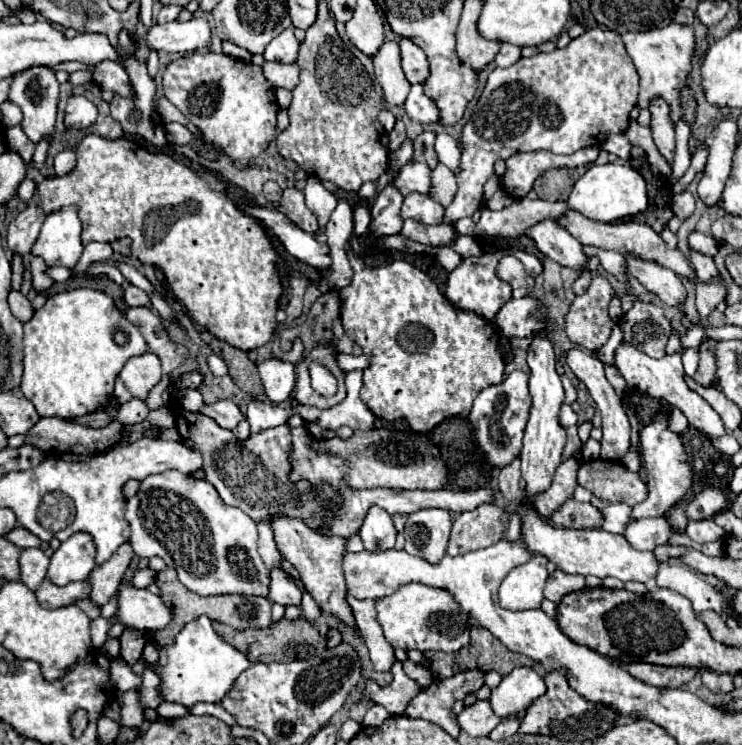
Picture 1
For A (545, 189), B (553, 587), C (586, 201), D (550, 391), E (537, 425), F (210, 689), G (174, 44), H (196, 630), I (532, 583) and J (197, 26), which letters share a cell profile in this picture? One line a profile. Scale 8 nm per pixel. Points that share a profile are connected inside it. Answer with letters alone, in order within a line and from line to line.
A
B
C
D E
F H
G J
I

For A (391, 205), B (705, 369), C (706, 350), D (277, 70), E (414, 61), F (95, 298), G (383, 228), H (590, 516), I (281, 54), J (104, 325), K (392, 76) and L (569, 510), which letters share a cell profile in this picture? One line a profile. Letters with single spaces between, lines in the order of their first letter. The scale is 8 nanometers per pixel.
A G
B C
D
E
F J
H L
I
K

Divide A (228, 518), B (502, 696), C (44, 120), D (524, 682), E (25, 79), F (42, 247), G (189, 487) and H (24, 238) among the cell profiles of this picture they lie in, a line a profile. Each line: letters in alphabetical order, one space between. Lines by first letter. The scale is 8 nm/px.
A G
B D
C E
F
H

